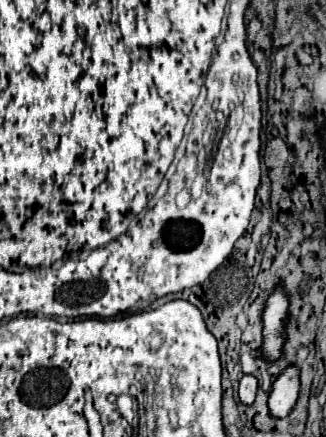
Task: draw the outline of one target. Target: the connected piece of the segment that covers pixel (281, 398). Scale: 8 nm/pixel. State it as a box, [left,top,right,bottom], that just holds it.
[268,364,300,418]

